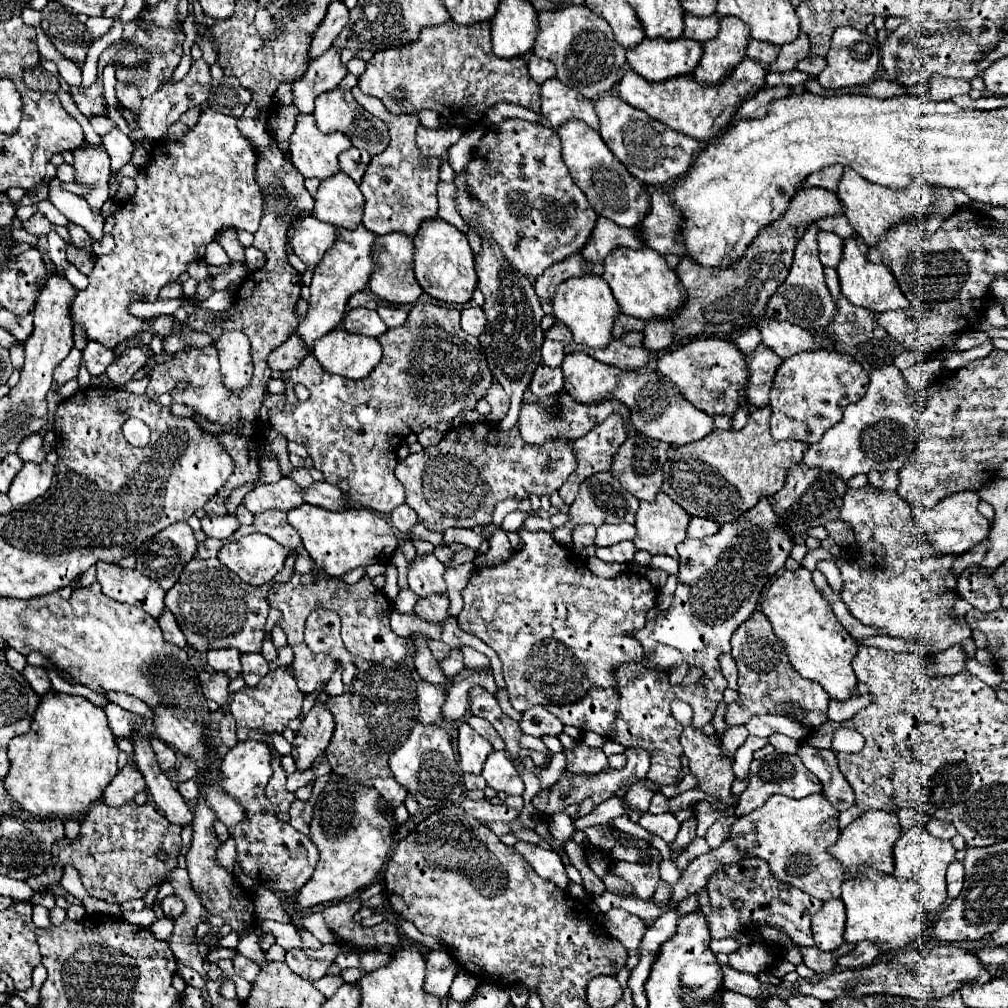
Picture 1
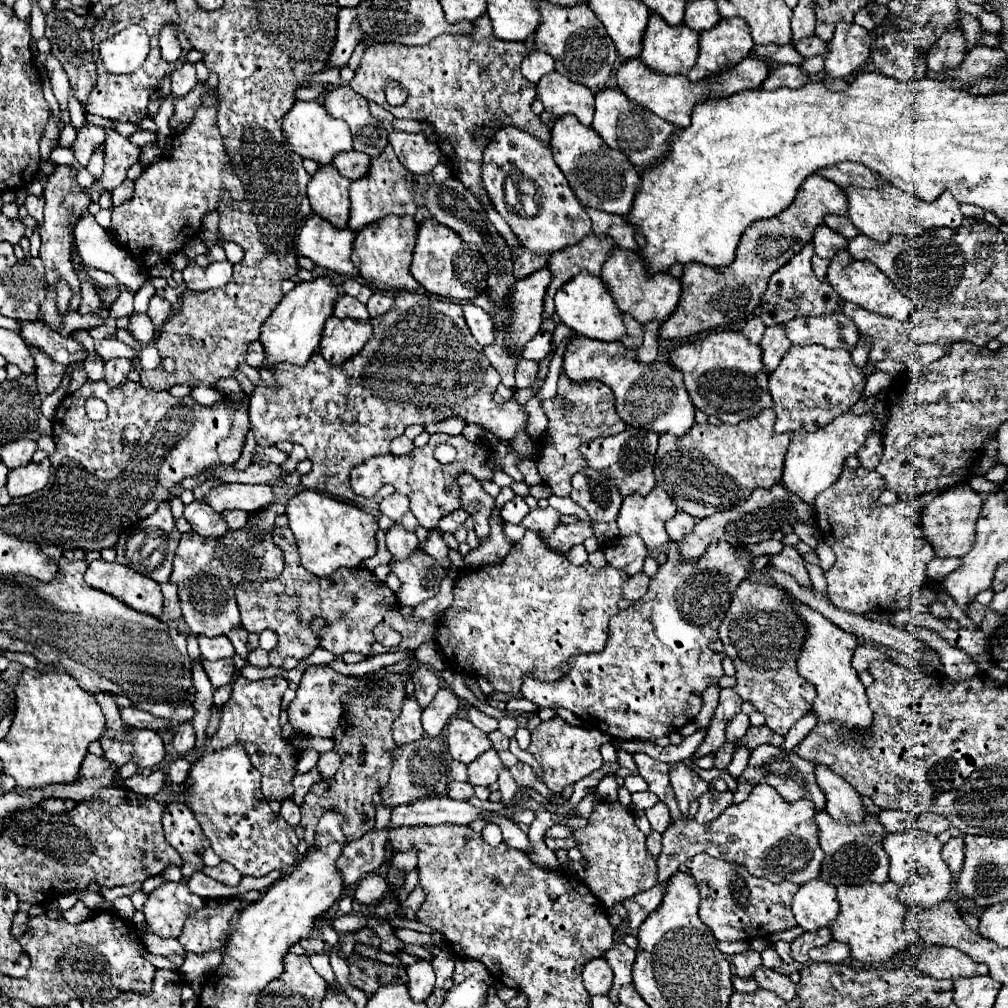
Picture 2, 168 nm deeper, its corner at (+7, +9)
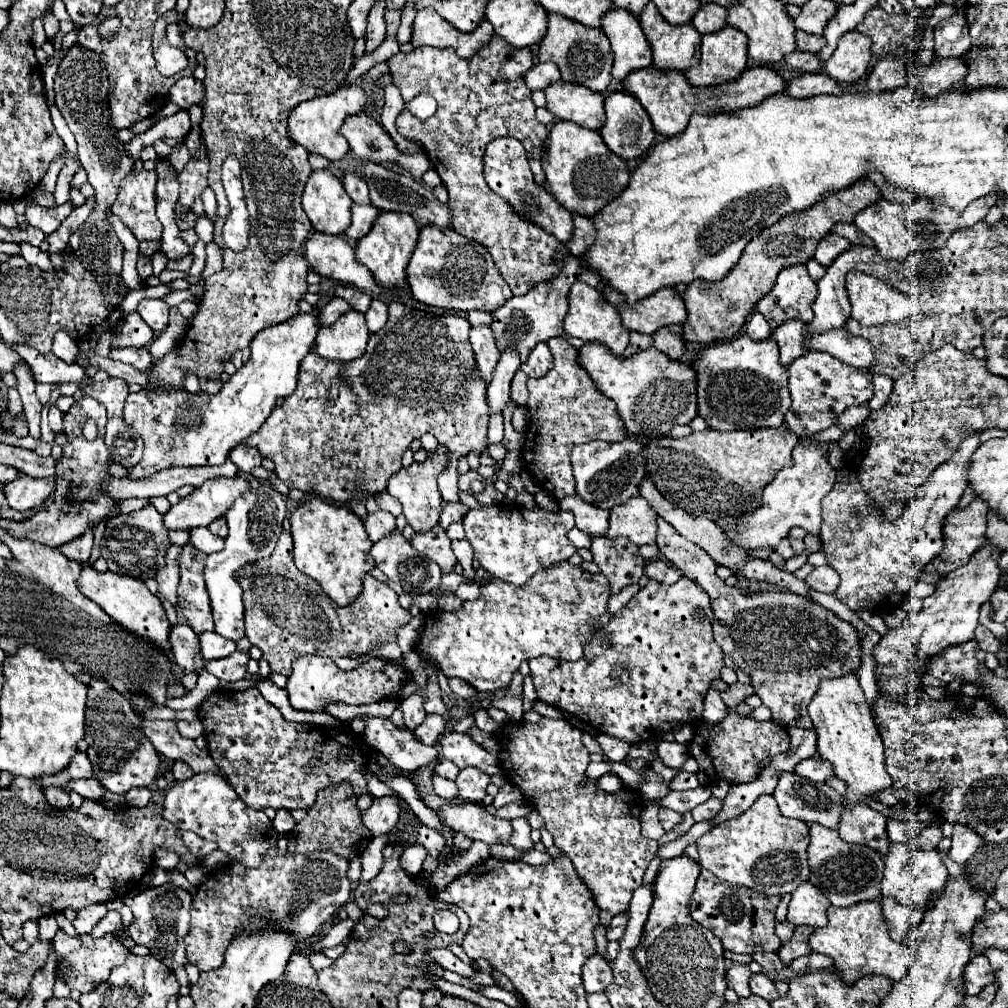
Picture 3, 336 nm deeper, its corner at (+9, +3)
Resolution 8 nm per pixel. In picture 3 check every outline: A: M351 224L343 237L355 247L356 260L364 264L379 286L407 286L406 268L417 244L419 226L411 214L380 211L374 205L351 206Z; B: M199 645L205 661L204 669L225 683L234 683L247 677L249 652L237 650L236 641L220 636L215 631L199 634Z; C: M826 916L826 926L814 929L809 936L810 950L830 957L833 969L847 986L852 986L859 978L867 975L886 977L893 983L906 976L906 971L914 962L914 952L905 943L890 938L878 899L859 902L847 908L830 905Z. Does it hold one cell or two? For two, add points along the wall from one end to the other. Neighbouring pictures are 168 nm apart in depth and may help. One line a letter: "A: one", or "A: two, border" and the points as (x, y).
A: two, border (380, 211), (373, 220), (369, 230), (354, 244)
B: two, border (236, 648), (232, 653), (224, 657), (205, 661)
C: one

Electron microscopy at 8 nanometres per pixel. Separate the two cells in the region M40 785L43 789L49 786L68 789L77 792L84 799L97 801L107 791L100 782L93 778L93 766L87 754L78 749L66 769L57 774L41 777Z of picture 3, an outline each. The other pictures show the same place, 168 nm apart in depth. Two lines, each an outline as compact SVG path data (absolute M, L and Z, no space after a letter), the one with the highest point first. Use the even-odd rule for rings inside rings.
M77 749L76 755L70 760L69 766L66 766L66 769L57 774L41 777L40 785L43 789L49 786L57 786L58 789L67 789L69 781L89 778L93 778L92 763L90 763L90 759L85 752Z
M94 778L89 779L77 779L77 781L69 781L67 789L72 792L77 792L84 799L91 799L99 801L99 797L102 797L106 793L106 789L102 784Z

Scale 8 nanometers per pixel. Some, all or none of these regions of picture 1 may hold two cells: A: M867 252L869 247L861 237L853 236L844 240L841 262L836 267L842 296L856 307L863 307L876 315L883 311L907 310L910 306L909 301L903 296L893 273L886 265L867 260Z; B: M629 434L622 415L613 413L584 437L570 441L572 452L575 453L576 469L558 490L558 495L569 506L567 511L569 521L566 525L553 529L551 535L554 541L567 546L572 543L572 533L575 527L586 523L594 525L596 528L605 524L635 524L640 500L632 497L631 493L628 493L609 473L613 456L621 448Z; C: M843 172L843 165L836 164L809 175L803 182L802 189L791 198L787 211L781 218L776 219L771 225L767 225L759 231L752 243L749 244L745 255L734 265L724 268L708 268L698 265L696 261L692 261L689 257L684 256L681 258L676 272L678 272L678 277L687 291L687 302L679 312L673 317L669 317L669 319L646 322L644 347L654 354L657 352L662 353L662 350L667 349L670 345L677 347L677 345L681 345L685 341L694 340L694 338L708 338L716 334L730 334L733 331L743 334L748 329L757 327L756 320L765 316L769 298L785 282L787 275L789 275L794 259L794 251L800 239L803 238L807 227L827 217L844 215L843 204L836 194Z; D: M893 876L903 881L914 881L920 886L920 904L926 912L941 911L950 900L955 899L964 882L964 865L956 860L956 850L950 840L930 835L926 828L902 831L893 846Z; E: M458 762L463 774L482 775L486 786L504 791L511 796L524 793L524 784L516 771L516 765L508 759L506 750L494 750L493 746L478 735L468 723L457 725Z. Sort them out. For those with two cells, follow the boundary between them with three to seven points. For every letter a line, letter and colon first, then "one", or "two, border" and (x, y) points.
A: one
B: two, border (608, 472), (605, 470), (591, 474), (579, 486), (576, 497), (569, 506)
C: two, border (802, 188), (815, 186), (835, 192)
D: two, border (955, 860), (948, 865), (945, 871), (946, 892), (949, 900)
E: two, border (493, 749), (484, 760), (480, 774)

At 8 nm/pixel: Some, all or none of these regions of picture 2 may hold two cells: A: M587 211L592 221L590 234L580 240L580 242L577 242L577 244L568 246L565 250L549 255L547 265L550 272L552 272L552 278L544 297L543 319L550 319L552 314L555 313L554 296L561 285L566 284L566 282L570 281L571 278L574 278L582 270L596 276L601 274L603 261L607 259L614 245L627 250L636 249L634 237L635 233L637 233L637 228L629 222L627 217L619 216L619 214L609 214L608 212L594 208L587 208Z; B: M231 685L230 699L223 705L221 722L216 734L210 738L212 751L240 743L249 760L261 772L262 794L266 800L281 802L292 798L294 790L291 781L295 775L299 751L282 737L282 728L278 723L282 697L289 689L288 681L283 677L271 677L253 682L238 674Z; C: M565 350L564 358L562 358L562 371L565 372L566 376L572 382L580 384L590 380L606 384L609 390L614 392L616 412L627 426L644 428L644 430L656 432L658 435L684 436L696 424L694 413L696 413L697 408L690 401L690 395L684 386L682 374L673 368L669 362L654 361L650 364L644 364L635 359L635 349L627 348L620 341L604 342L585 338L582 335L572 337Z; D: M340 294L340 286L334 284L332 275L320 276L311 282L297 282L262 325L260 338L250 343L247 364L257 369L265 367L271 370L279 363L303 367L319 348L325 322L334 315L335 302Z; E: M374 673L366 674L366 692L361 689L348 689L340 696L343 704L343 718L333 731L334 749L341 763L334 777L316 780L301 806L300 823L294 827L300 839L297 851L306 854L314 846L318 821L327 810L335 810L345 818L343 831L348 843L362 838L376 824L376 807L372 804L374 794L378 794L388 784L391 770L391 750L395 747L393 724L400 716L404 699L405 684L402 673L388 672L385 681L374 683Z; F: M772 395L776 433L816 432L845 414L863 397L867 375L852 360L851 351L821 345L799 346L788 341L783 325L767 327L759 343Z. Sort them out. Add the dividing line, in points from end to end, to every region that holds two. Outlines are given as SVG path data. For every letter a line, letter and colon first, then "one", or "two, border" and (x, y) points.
A: two, border (591, 231), (599, 236), (608, 235), (615, 244)
B: one
C: one
D: two, border (259, 338), (265, 351), (265, 359), (261, 364), (262, 366)
E: one
F: two, border (792, 344), (781, 359), (769, 374)

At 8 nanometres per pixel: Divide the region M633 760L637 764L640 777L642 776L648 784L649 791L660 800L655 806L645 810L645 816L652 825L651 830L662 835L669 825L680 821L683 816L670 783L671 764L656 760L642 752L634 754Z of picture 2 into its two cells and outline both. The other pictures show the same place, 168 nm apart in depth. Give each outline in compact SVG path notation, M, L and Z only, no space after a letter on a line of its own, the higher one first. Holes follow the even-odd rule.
M642 752L634 754L633 760L637 764L640 777L642 776L648 784L649 791L658 796L659 802L664 802L664 804L668 805L671 824L680 821L683 814L679 810L672 783L670 783L671 764L656 760Z
M656 802L655 806L645 810L645 814L652 825L651 830L659 832L660 835L671 825L670 809L664 802Z

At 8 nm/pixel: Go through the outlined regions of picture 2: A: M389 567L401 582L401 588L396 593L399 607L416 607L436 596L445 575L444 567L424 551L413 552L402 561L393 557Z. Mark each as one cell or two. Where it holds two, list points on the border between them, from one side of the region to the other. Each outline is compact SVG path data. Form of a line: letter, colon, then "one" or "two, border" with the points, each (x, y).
A: one

